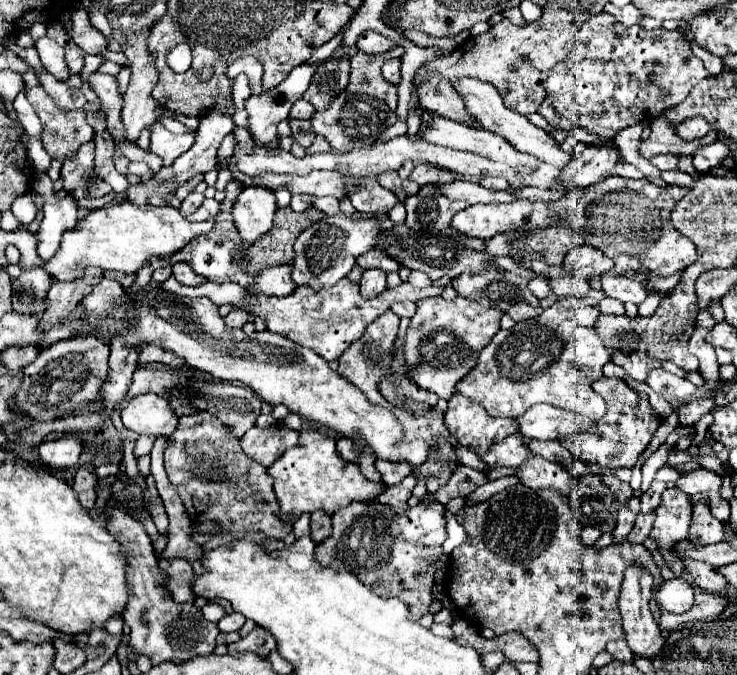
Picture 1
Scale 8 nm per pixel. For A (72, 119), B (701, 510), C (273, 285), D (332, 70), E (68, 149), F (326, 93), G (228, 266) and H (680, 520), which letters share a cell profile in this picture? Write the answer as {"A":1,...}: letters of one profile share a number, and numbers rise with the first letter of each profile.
{"A":1,"B":2,"C":3,"D":4,"E":1,"F":4,"G":5,"H":6}

